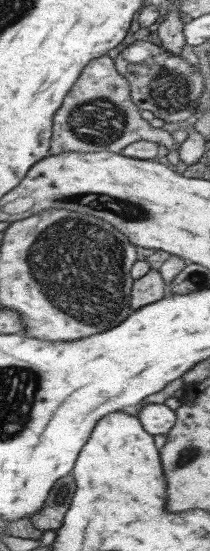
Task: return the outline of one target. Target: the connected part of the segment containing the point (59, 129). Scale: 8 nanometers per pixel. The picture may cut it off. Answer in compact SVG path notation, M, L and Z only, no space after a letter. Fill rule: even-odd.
M102 56L92 60L67 93L61 108L53 117L52 142L48 155L59 152L115 152L137 140L149 140L163 144L168 151L178 150L176 142L168 131L155 128L141 117L141 111L134 105L127 79L118 73L114 60Z

